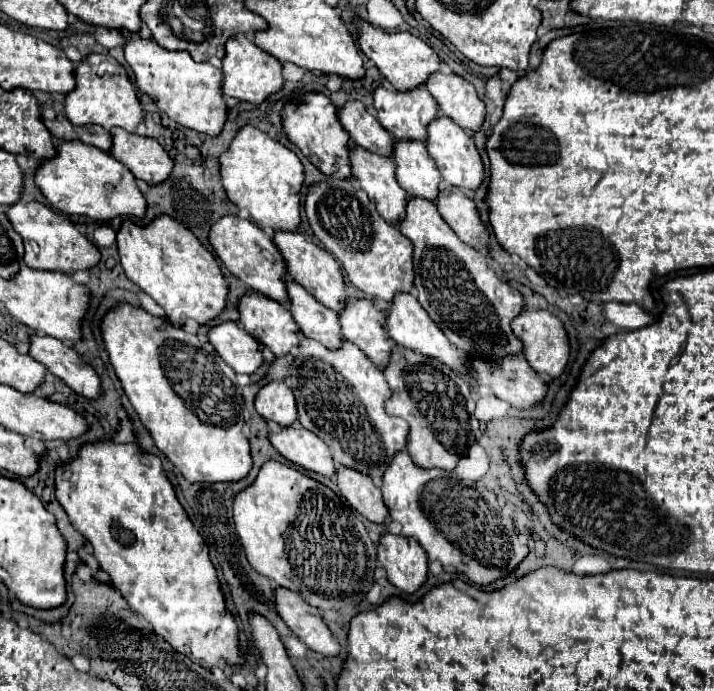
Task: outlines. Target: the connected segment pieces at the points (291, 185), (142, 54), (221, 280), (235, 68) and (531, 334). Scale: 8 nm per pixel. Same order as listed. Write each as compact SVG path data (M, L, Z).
M244 126L230 144L230 150L222 154L220 174L228 198L238 208L246 208L258 226L284 232L296 232L300 228L300 192L304 184L304 166L288 146L280 144L254 126Z
M122 32L126 38L126 46L124 46L124 54L126 54L126 62L132 66L134 74L136 74L136 84L142 92L146 92L156 106L168 114L170 120L192 128L196 132L208 134L208 136L218 136L224 128L224 122L228 118L228 108L224 102L224 94L222 94L222 70L212 66L210 62L194 62L190 58L190 54L186 52L168 52L166 48L158 46L154 40L142 40L138 34L126 34Z
M156 218L150 226L138 226L138 224L126 220L116 234L116 244L118 244L120 262L124 266L126 276L164 308L164 312L172 324L184 326L184 322L188 318L192 318L192 320L198 320L200 326L206 326L208 322L218 318L220 312L226 308L228 282L226 282L216 258L212 256L212 252L208 252L200 244L200 240L190 230L186 230L184 226L178 226L178 222L174 222L172 218Z
M236 34L234 38L228 38L226 42L226 58L222 60L222 70L224 70L224 94L232 96L242 102L250 104L262 104L266 102L272 94L280 92L284 86L284 76L282 76L282 62L264 50L260 50L250 36Z
M524 310L514 322L512 322L512 330L514 334L522 340L524 344L524 358L530 362L530 366L546 376L558 378L568 360L570 360L570 340L568 340L568 332L564 328L564 324L560 322L560 318L556 318L554 314L546 312L546 310Z

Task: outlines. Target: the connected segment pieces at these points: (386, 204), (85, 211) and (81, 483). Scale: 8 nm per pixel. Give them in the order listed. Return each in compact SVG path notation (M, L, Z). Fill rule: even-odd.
M362 148L350 152L354 164L354 180L376 204L380 216L388 224L398 224L406 216L408 198L396 182L396 162L378 154L366 154Z
M82 142L60 144L58 156L44 160L36 170L36 184L46 200L68 216L86 216L94 222L110 222L114 218L142 220L146 216L146 198L136 186L134 174L112 154L106 154ZM106 184L112 186L110 194L106 192Z
M84 444L74 462L56 470L56 494L72 526L92 544L100 568L110 574L112 584L126 598L128 606L150 622L156 636L206 670L244 666L238 624L226 610L226 600L204 538L178 502L174 486L165 475L158 456L142 452L136 444Z

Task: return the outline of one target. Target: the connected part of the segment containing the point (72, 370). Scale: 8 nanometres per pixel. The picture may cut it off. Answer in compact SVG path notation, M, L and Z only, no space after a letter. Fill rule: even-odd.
M32 336L32 346L30 346L30 356L44 364L48 372L64 380L76 394L88 398L88 400L98 400L102 396L102 386L100 386L100 376L96 370L86 364L78 352L68 346L62 340L56 340L52 336Z

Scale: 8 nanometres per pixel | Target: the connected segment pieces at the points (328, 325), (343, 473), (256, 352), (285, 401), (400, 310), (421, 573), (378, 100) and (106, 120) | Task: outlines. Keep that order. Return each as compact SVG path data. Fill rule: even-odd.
M286 282L286 284L288 284L288 296L290 296L288 308L294 320L298 322L298 326L302 328L302 334L306 338L312 338L324 344L328 350L340 348L344 334L338 322L338 314L322 306L308 290L298 286L296 282Z
M340 468L336 472L336 484L346 498L346 502L374 524L384 524L388 518L388 508L382 498L382 490L374 486L372 478L358 474L350 468Z
M236 322L214 326L208 332L208 338L220 358L238 374L254 374L264 362L260 342L246 334L246 330L240 328Z
M270 382L264 386L256 396L256 410L260 416L280 426L292 426L298 420L294 394L284 382Z
M396 294L394 296L392 310L386 314L386 328L388 328L390 338L394 342L398 342L400 346L410 348L418 354L426 354L428 358L436 358L438 362L446 364L454 372L458 372L462 376L470 376L470 370L466 366L466 362L468 362L466 354L462 354L456 346L450 344L450 340L442 334L442 330L438 330L438 324L428 318L426 310L422 310L422 306L416 302L416 298L412 294Z
M384 534L378 544L378 562L384 566L388 580L406 594L414 594L428 578L428 558L422 546L414 538Z
M380 86L374 92L374 108L380 124L396 140L428 140L428 124L436 120L438 102L428 94L426 88L412 90L410 94L388 92Z
M100 54L88 56L76 68L76 82L78 82L78 86L70 94L66 94L66 116L70 118L70 122L74 122L78 126L96 124L96 126L102 126L106 130L124 128L128 132L134 132L136 126L140 122L144 122L146 112L142 108L140 98L136 96L136 88L130 82L128 72L112 56L100 56ZM100 62L112 62L116 66L116 74L114 76L102 76L102 78L98 78L96 66Z

